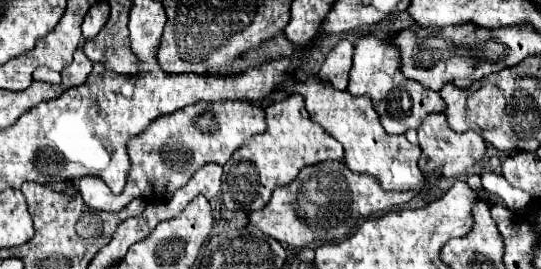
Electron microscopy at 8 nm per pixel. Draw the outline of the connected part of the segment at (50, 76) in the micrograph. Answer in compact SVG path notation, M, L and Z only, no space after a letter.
M37 69L35 71L35 77L33 77L35 81L47 81L47 83L59 83L61 81L61 73L55 73L55 71L51 71L51 69Z

